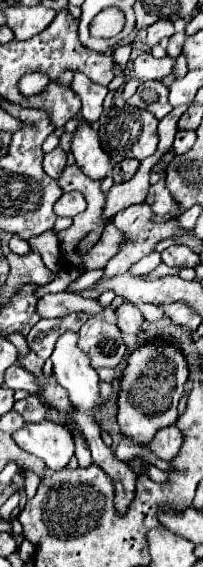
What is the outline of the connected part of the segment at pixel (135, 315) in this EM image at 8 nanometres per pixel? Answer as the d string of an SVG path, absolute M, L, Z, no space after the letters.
M123 303L117 311L117 325L125 335L139 335L143 331L145 317L133 303Z

